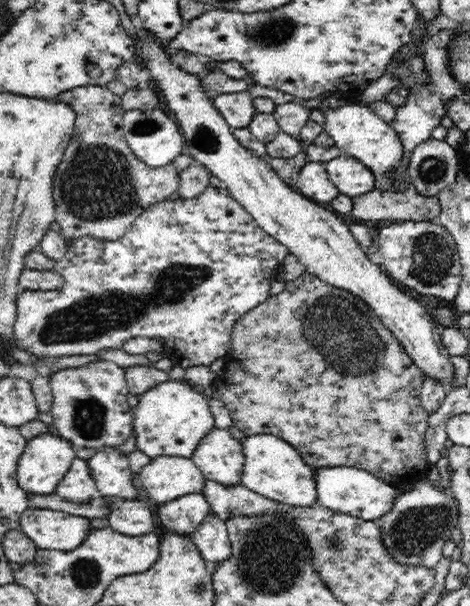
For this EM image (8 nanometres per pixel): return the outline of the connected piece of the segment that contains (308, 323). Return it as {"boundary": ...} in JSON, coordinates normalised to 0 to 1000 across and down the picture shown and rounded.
{"boundary":[[[657,449],[645,450],[626,465],[609,469],[606,479],[589,488],[574,488],[568,497],[526,515],[502,533],[494,548],[494,576],[487,578],[477,601],[477,612],[462,619],[453,634],[453,657],[470,660],[479,673],[487,675],[496,703],[513,708],[523,719],[538,718],[589,718],[613,728],[632,741],[645,757],[666,771],[740,769],[777,774],[809,787],[823,799],[840,805],[874,802],[902,792],[913,774],[902,734],[904,713],[911,706],[915,683],[896,670],[894,650],[902,627],[896,612],[872,596],[872,589],[857,579],[836,548],[823,543],[796,520],[796,513],[743,482],[728,480],[674,459],[674,454]]]}

